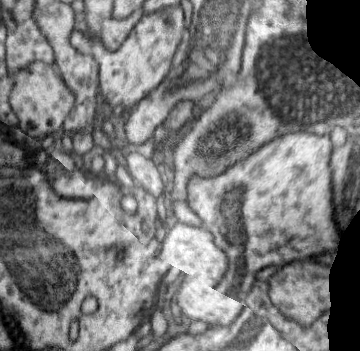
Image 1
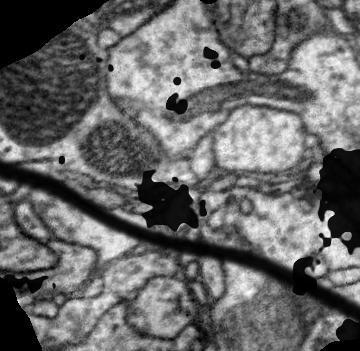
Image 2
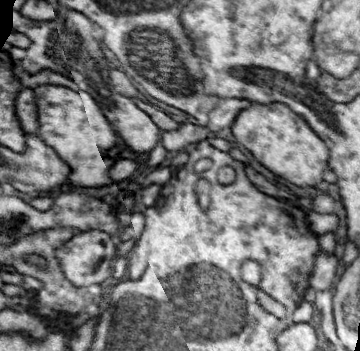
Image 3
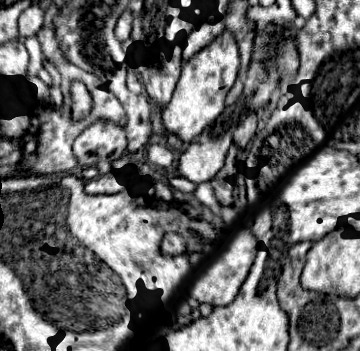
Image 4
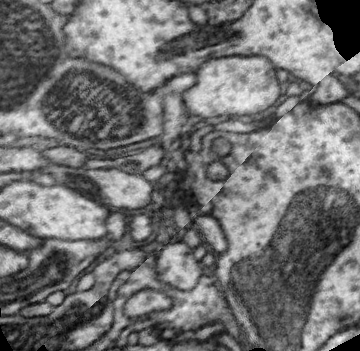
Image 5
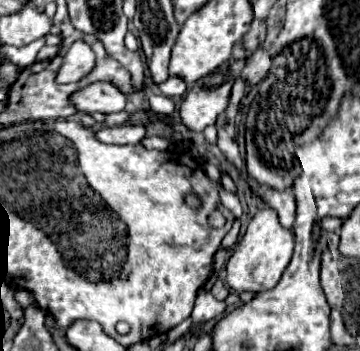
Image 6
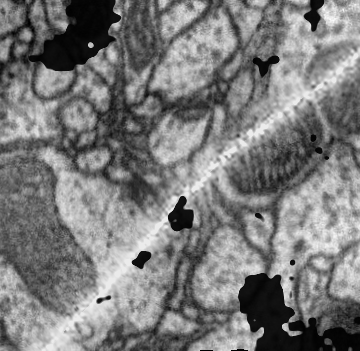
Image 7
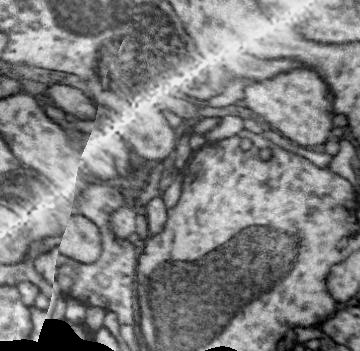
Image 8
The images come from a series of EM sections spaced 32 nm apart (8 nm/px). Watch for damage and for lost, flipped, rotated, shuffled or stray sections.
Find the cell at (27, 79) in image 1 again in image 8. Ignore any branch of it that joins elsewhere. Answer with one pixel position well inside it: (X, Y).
(123, 223)

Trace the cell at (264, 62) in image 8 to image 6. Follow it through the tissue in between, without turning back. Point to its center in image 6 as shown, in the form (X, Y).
(285, 204)

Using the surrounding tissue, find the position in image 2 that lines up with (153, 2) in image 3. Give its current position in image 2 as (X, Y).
(82, 101)

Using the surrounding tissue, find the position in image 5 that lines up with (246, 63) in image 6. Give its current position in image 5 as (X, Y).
(60, 168)

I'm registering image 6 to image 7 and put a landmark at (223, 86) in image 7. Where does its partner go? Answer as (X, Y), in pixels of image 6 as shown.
(241, 57)

